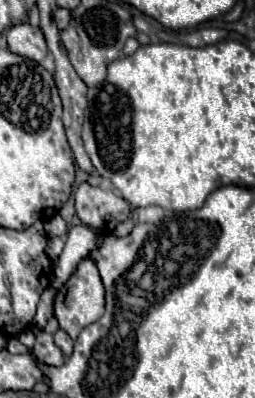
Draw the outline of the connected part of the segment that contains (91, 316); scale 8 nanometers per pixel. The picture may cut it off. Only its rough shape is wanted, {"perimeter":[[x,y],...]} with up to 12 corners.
{"perimeter":[[84,258],[56,294],[54,314],[74,340],[104,314],[104,286]]}

